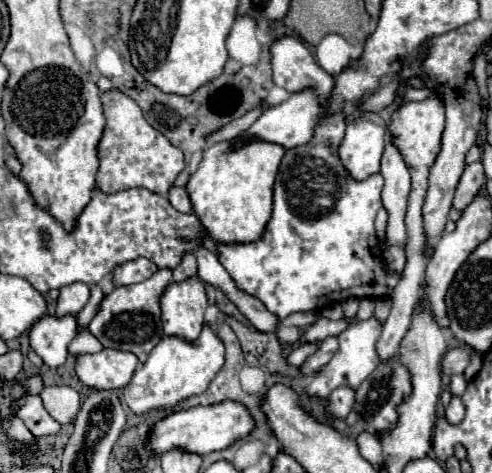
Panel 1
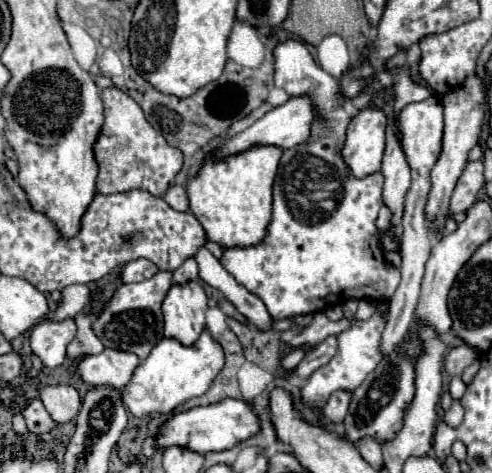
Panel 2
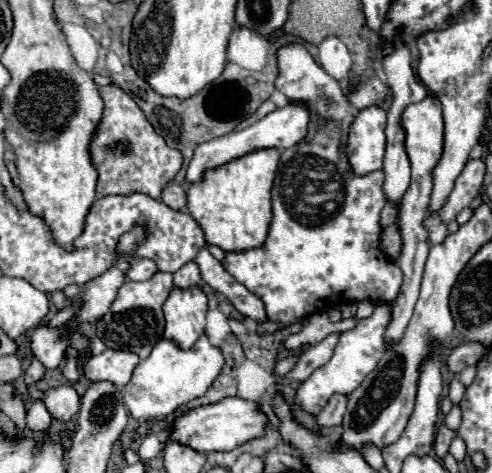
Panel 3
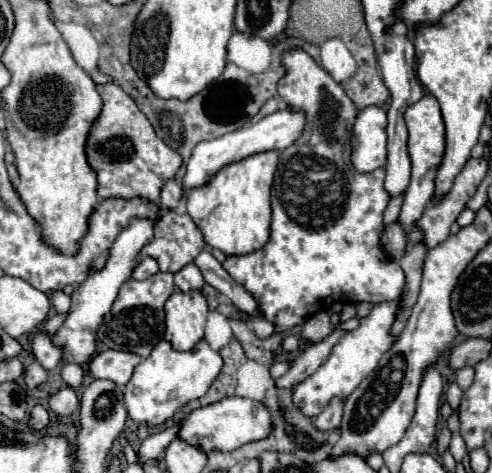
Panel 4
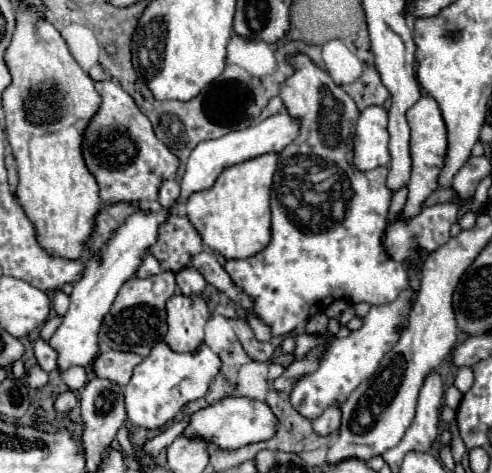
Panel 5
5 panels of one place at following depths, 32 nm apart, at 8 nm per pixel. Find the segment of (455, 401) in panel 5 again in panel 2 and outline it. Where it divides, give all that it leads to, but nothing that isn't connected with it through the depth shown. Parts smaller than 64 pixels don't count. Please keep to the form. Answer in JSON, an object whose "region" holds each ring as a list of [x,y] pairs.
{"region":[[[453,377],[449,385],[449,393],[454,400],[460,400],[466,391],[467,385],[461,377]]]}

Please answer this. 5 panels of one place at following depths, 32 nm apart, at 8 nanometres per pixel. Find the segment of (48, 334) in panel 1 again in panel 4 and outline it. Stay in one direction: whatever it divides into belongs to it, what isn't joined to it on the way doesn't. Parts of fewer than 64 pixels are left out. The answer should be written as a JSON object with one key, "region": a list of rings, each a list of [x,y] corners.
{"region":[[[38,332],[32,340],[32,352],[44,370],[54,370],[60,364],[60,348],[52,344],[52,338]]]}

